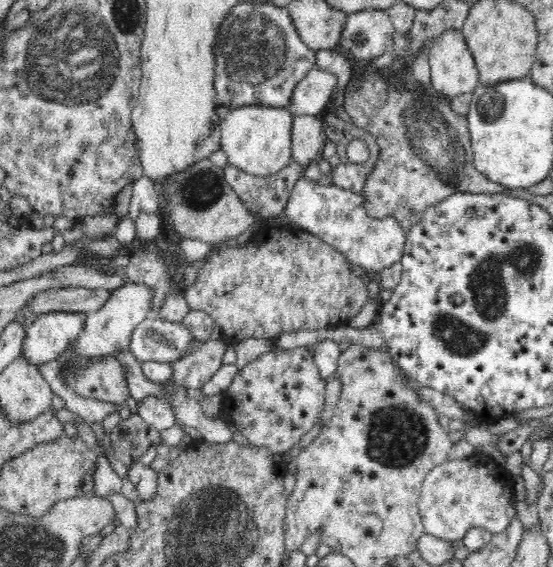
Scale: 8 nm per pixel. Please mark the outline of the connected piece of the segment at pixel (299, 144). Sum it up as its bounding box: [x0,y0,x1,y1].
[291,115,327,165]

